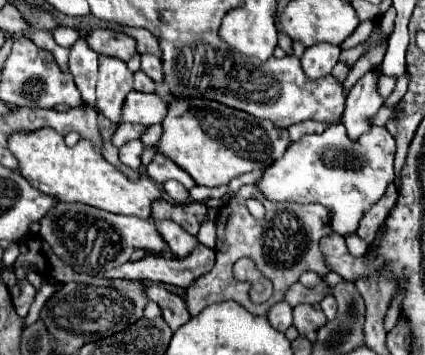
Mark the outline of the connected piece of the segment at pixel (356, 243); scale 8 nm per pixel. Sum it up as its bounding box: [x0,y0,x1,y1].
[345,235,369,257]

